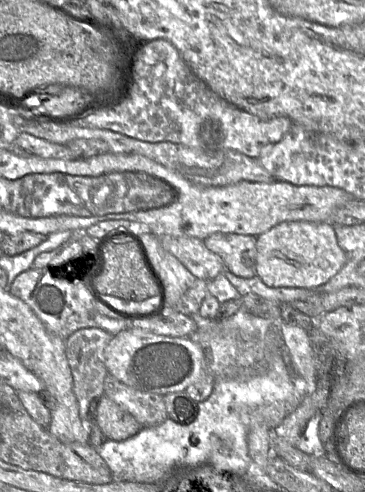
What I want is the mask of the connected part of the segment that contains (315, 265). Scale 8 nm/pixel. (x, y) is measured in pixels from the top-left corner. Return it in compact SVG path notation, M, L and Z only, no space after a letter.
M282 222L257 236L256 275L269 287L316 288L346 263L333 225L327 222Z

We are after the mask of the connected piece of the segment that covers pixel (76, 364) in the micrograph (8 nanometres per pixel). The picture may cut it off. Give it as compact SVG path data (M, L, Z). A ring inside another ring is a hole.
M83 328L75 331L66 340L66 357L73 377L73 391L78 402L79 415L89 427L89 406L93 399L104 394L104 381L108 374L104 351L113 336L100 328Z

